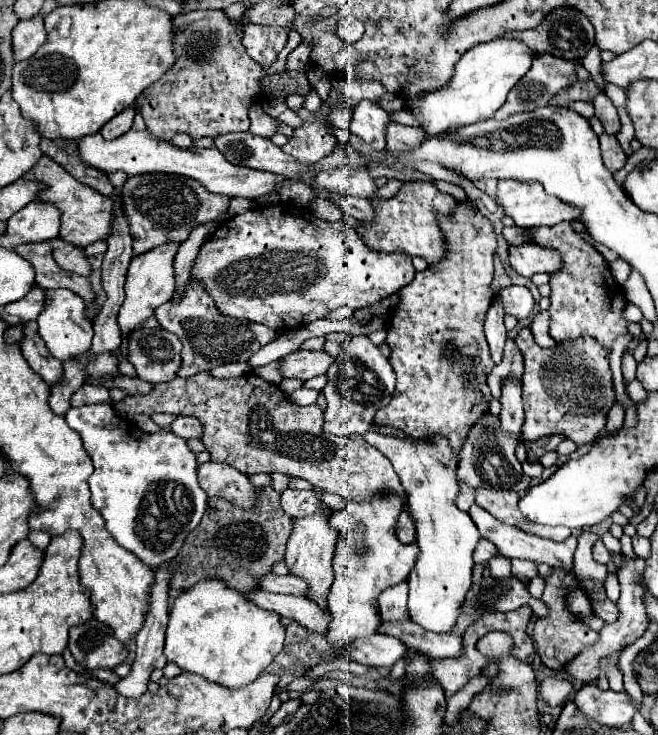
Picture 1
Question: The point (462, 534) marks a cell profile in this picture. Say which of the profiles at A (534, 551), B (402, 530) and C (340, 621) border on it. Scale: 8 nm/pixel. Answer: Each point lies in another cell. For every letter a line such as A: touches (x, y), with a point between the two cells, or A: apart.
A: touches (474, 523)
B: touches (414, 525)
C: touches (416, 561)

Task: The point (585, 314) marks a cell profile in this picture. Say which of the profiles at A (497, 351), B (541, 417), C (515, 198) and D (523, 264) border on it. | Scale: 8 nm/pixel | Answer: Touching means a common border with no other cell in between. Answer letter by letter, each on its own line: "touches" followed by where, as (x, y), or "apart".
A: apart
B: touches (586, 336)
C: touches (549, 225)
D: touches (550, 249)

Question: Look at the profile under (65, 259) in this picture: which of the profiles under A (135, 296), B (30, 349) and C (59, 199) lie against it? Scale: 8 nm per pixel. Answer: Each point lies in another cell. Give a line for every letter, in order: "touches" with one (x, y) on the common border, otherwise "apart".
A: apart
B: apart
C: touches (69, 242)

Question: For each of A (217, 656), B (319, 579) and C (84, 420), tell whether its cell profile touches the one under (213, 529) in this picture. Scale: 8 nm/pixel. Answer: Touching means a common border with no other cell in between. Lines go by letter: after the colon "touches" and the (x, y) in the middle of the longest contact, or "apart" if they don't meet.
A: touches (214, 579)
B: touches (287, 540)
C: touches (200, 520)

